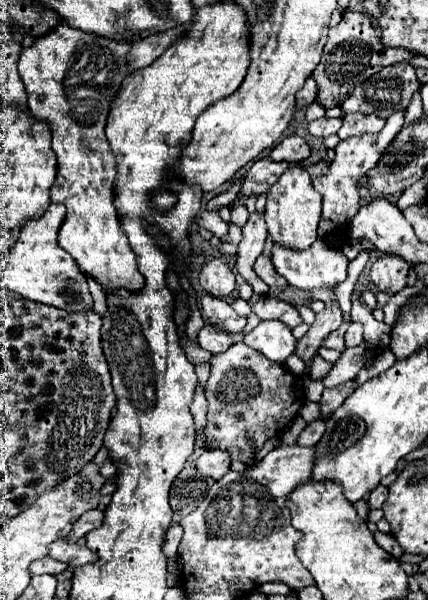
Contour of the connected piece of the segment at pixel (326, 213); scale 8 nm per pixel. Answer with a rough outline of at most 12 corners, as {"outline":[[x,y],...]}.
{"outline":[[388,116],[376,134],[340,140],[328,174],[314,180],[322,218],[352,222],[358,182],[404,126]]}

